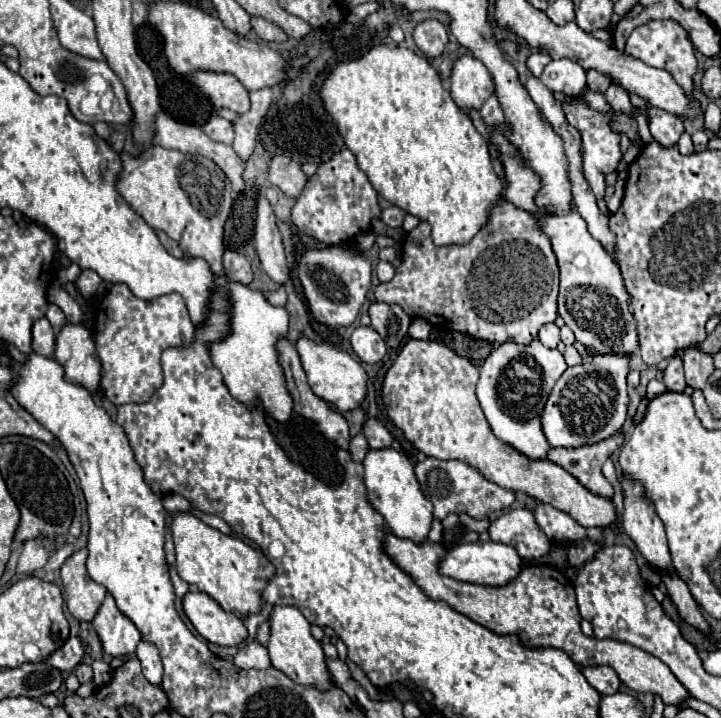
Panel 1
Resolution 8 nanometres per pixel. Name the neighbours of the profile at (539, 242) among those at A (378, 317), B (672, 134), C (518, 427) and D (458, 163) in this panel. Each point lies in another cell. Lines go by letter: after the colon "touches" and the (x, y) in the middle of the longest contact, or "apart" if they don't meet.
A: touches (394, 303)
B: apart
C: touches (516, 341)
D: touches (467, 240)

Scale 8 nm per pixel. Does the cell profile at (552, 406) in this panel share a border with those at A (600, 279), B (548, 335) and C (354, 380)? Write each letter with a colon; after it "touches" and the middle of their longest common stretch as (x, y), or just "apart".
A: touches (607, 352)
B: apart
C: apart

